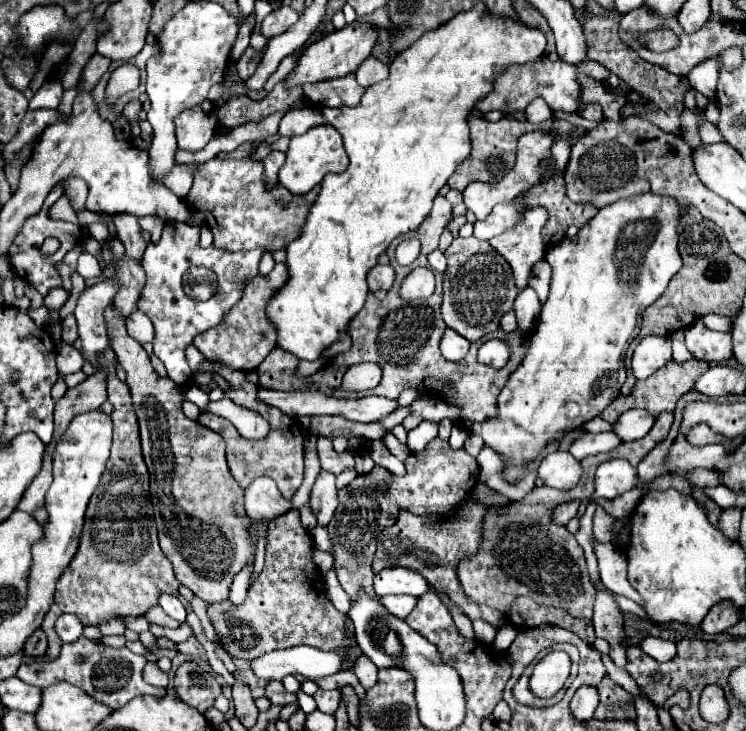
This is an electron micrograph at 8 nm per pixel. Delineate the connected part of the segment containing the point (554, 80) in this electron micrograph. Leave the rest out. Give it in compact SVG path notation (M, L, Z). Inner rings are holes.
M547 56L541 58L541 60L535 60L535 62L529 62L529 64L511 64L495 80L493 92L489 92L489 96L477 100L475 110L479 110L481 114L487 114L491 110L505 108L505 114L511 114L515 110L525 110L531 100L541 96L541 98L545 98L545 102L553 110L577 112L577 104L581 104L581 84L577 82L579 74L589 74L593 80L605 84L605 80L609 78L611 72L605 66L601 66L597 62L591 62L591 60L583 60L581 64L569 64L565 60L551 62Z

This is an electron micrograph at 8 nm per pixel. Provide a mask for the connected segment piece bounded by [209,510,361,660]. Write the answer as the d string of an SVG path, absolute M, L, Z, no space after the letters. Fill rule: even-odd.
M297 510L269 522L265 568L253 588L249 588L245 604L235 608L225 600L209 606L217 640L227 652L245 652L245 660L253 660L279 648L305 644L319 650L349 648L349 660L357 660L353 656L359 656L361 650L345 638L347 616L337 612L327 600L323 574L311 560L311 548L313 542L301 526Z

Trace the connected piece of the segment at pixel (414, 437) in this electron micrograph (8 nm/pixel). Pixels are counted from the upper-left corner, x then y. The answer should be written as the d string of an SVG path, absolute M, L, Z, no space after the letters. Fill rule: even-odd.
M423 420L415 430L409 432L407 448L409 448L411 452L421 452L421 450L425 450L425 446L437 436L437 428L439 428L439 422Z

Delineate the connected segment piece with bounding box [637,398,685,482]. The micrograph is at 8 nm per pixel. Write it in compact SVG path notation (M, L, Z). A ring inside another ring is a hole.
M685 398L679 400L679 408L675 410L675 422L671 426L671 432L667 436L667 440L663 440L653 452L649 452L643 462L637 466L637 472L639 472L639 478L643 482L651 482L655 480L657 476L663 474L663 462L665 462L665 456L667 456L667 446L673 444L675 440L675 434L677 434L677 426L679 426L679 418L683 416L683 408L685 408Z

